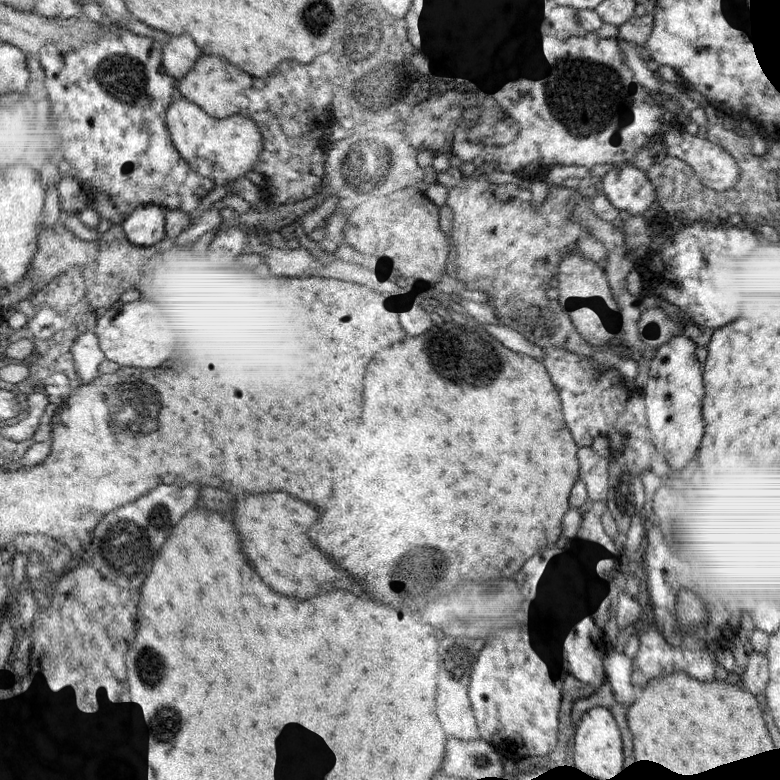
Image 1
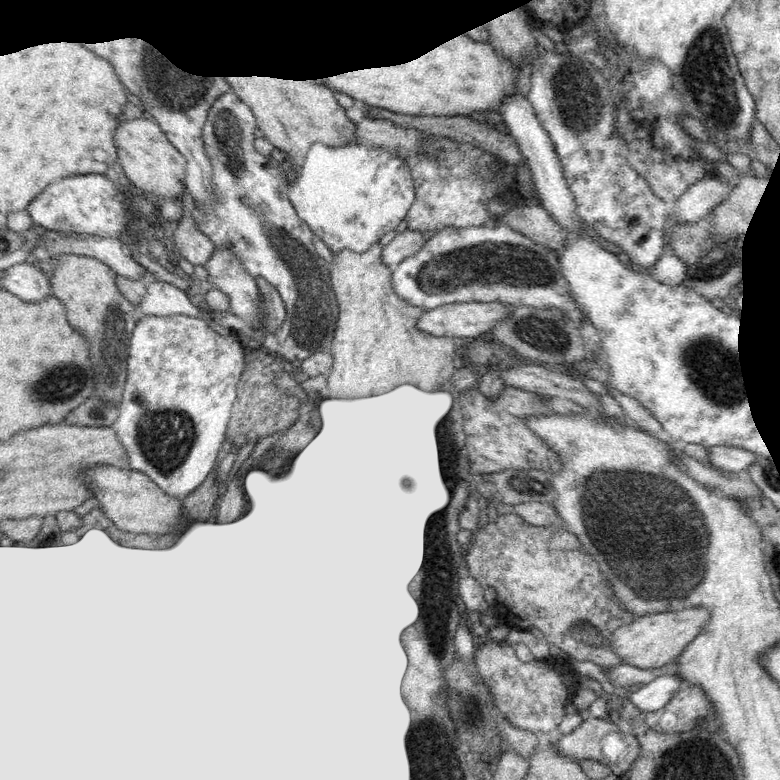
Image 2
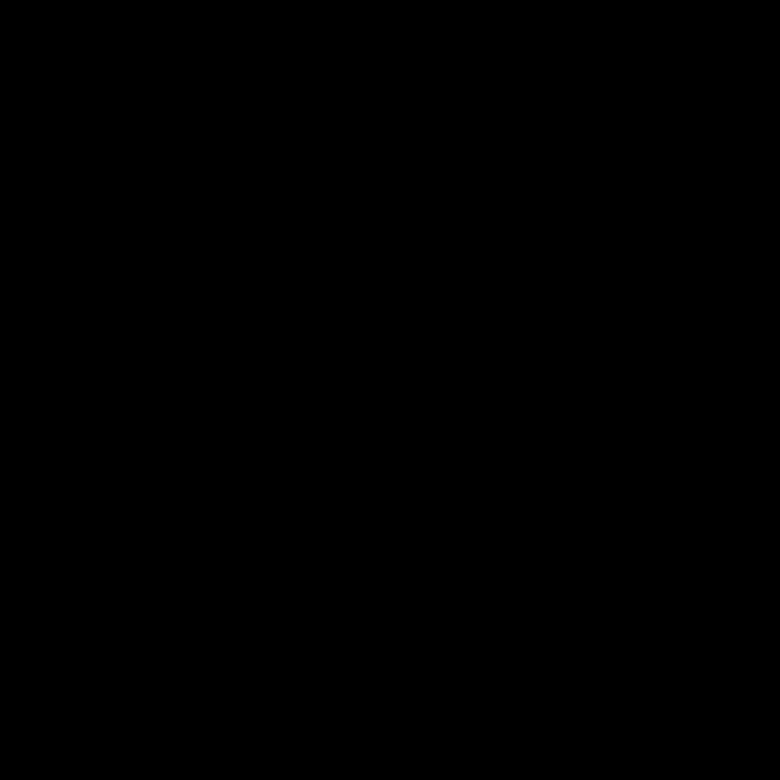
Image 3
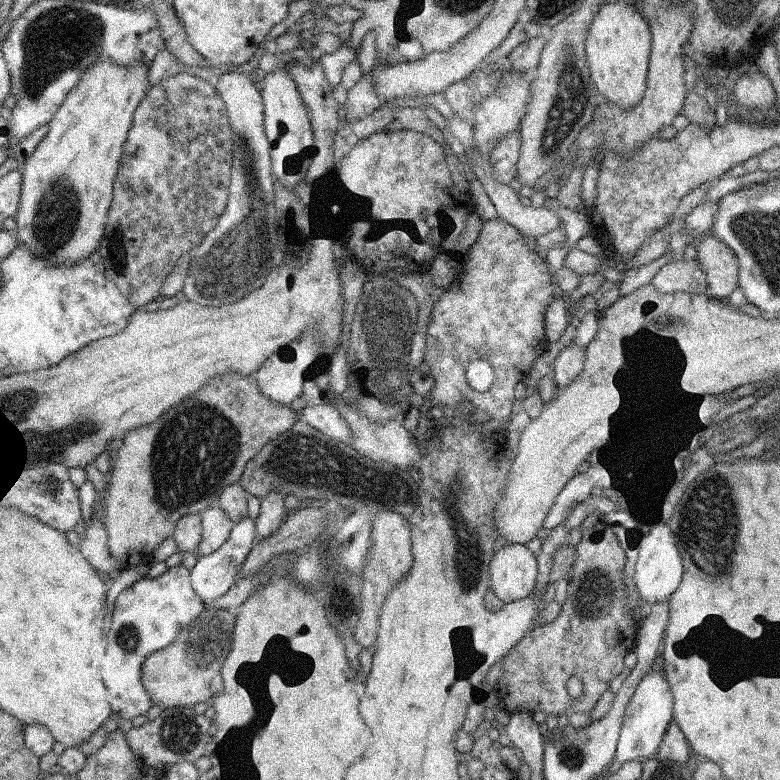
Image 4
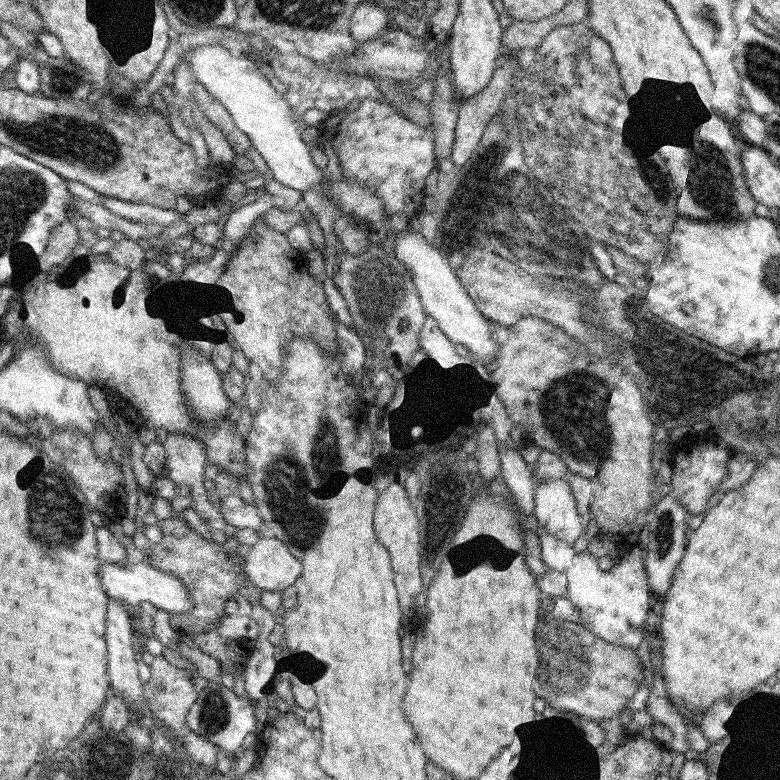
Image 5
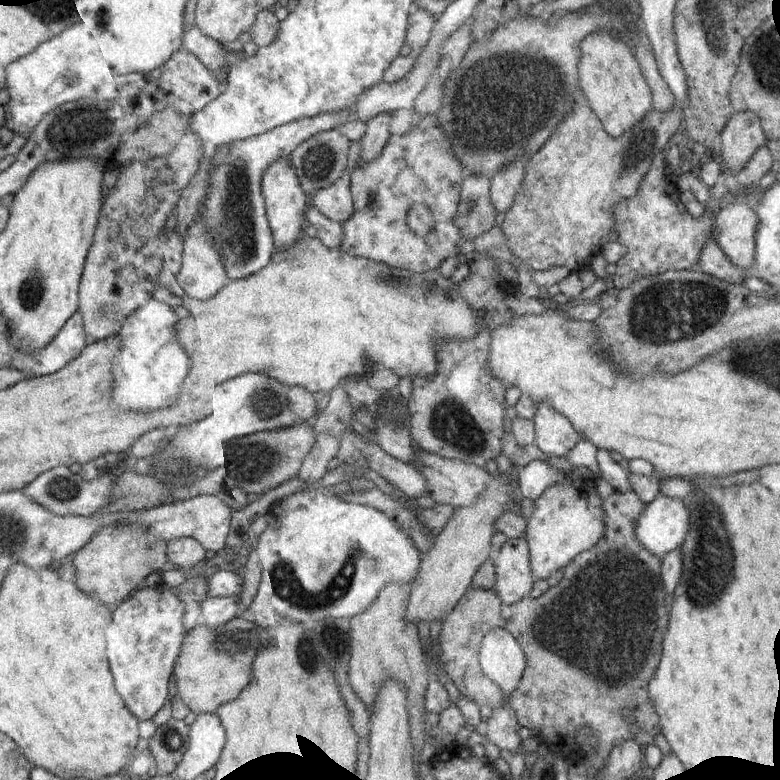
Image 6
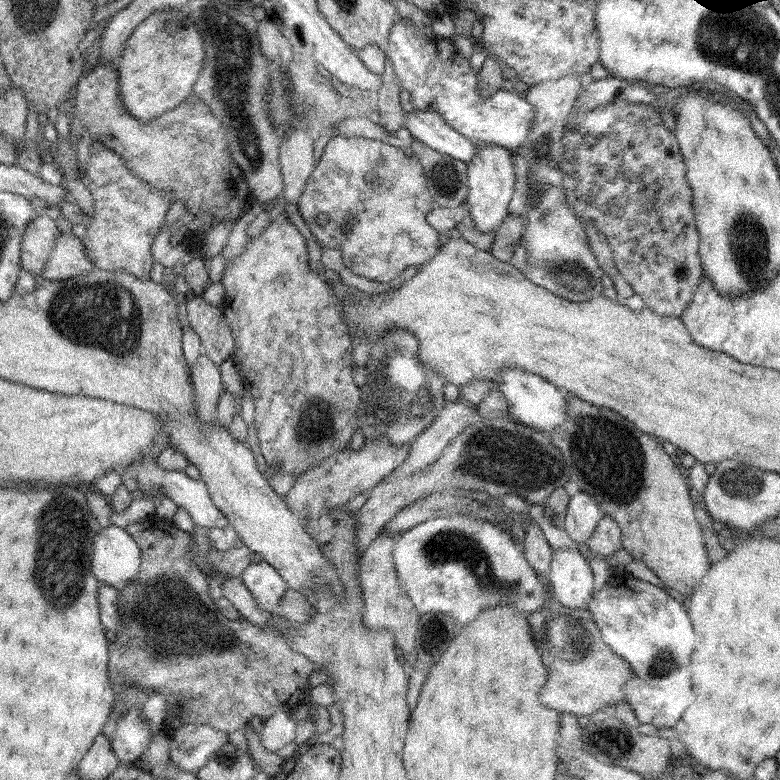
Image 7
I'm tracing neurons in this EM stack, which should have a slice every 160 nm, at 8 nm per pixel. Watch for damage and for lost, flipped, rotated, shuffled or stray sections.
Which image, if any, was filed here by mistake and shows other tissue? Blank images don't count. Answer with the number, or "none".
1

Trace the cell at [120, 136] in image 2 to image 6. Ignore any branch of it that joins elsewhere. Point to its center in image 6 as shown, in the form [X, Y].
[113, 563]

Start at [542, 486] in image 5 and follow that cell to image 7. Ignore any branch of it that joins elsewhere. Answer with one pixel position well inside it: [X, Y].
[582, 513]

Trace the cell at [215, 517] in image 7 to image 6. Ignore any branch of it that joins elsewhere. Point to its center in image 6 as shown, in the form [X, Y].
[537, 477]

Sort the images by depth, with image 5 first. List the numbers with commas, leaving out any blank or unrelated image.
5, 4, 7, 6, 2

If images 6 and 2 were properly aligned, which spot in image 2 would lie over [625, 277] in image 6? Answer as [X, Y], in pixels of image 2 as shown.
[494, 648]

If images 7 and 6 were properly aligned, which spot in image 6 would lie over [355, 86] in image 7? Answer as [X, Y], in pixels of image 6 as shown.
[434, 68]

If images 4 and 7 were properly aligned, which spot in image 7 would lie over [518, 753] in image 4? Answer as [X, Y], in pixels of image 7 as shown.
[273, 746]

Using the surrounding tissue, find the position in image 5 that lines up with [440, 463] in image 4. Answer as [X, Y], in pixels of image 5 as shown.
[347, 456]

